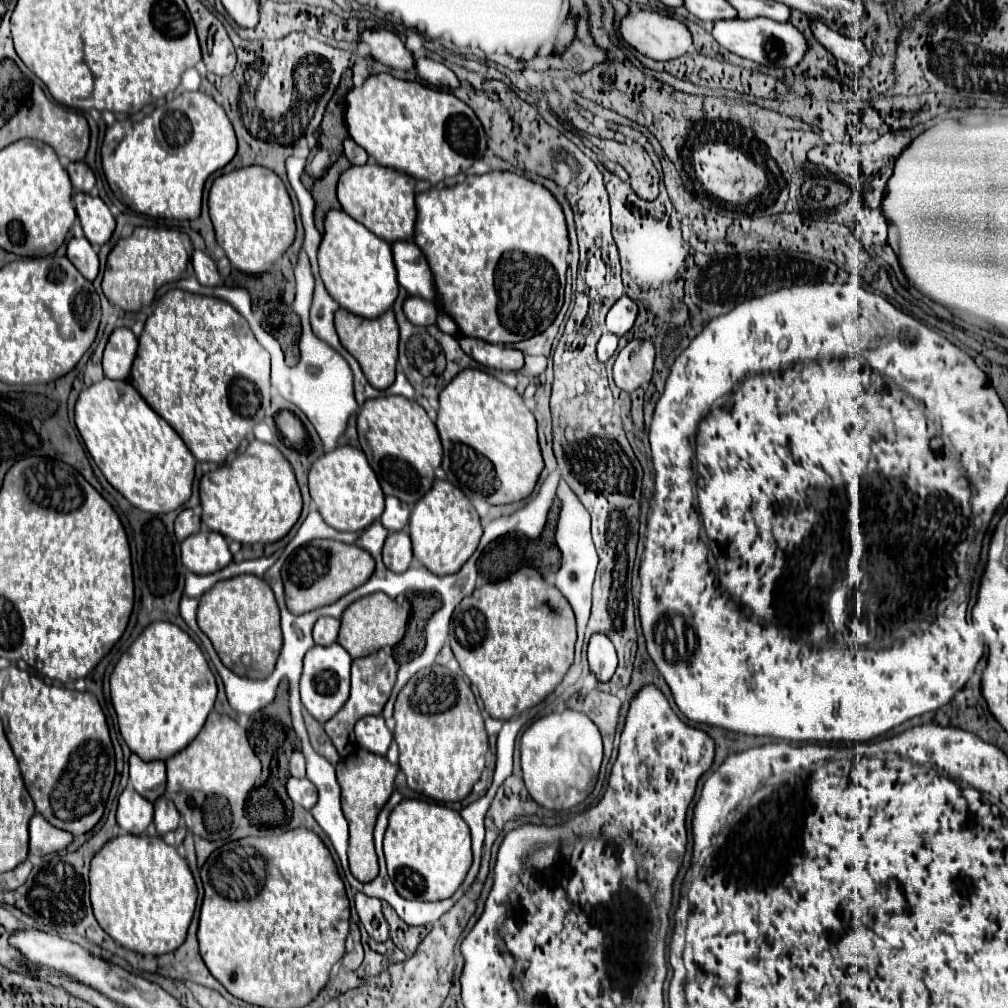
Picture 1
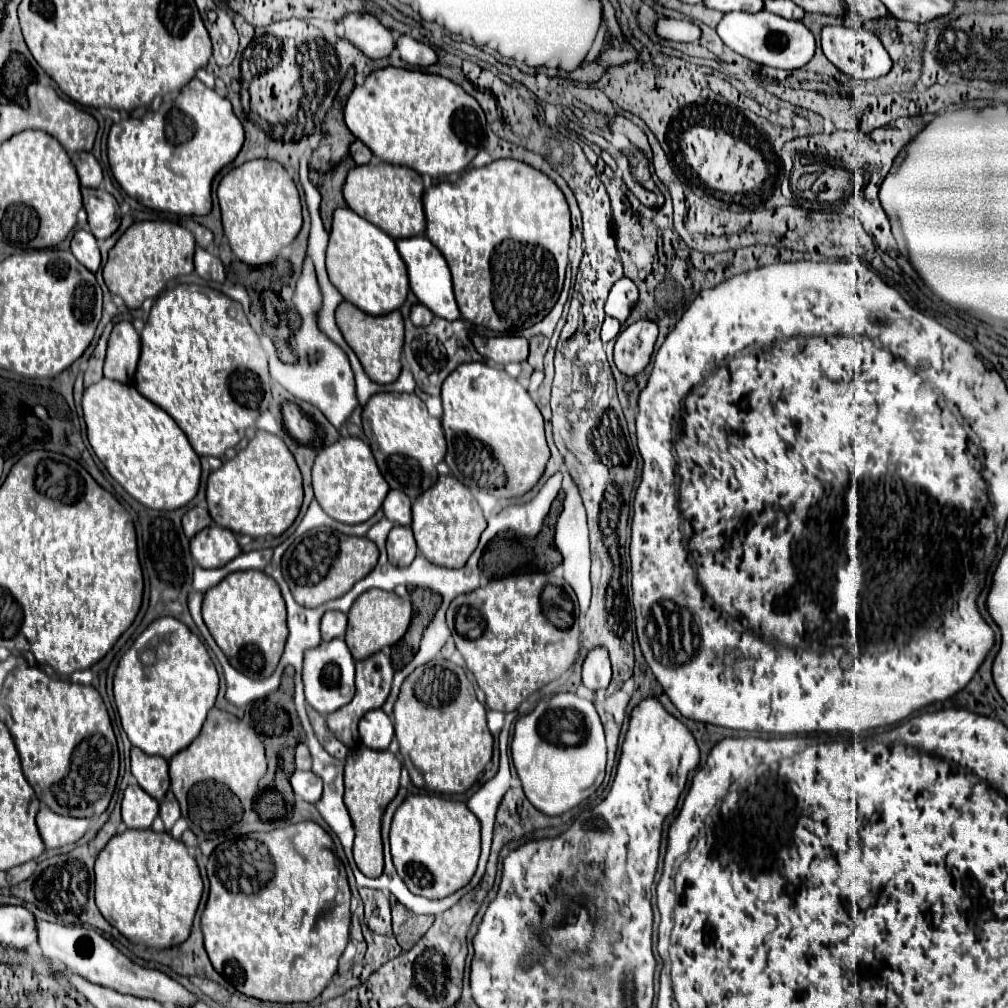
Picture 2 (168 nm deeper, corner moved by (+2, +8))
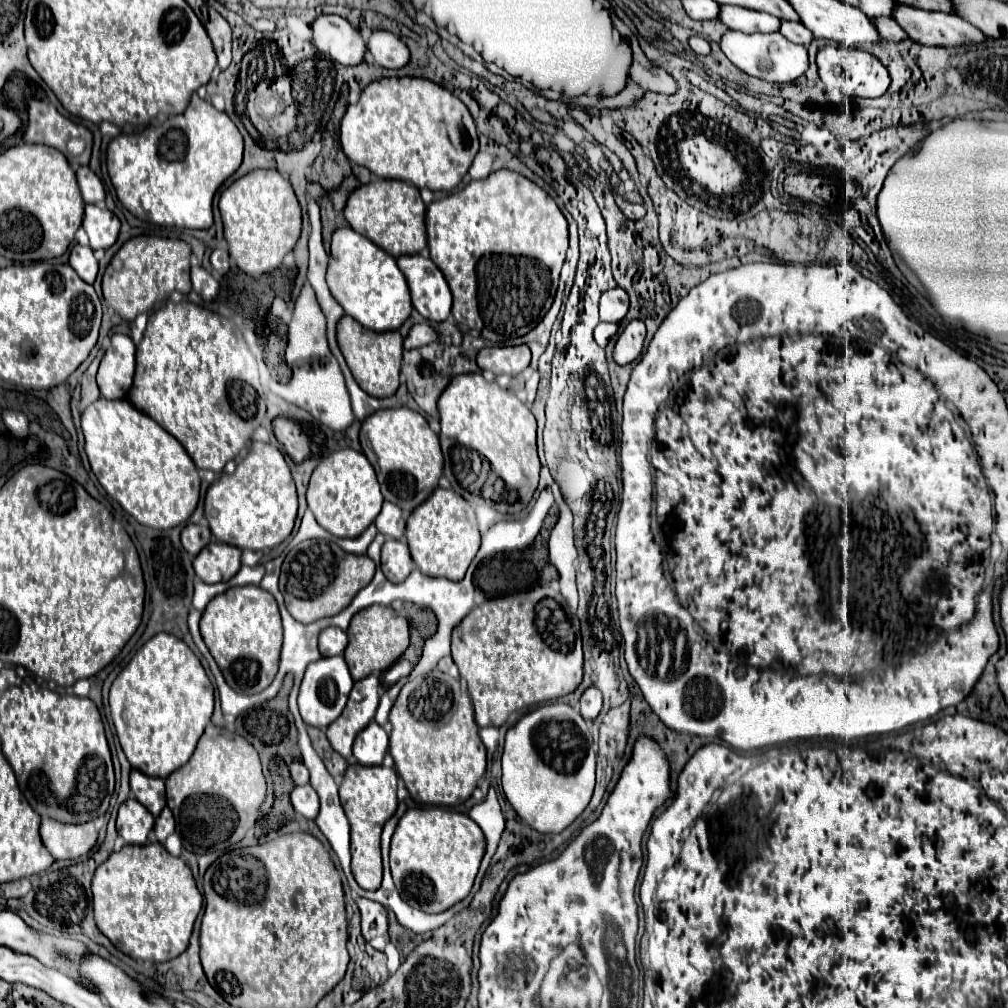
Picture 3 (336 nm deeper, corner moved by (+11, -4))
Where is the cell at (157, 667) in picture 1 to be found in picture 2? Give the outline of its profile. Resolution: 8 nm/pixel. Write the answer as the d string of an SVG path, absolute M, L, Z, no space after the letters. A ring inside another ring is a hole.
M160 617L124 653L114 675L114 699L134 747L170 761L200 733L218 695L218 673L202 641L180 621Z

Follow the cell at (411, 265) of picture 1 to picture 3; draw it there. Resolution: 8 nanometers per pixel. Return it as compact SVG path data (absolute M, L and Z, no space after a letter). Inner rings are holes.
M403 255L397 265L407 279L413 307L429 321L445 321L451 315L451 291L435 263L421 255Z

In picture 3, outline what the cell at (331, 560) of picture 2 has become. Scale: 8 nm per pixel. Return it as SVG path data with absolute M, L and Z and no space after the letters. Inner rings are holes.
M309 539L293 547L281 567L279 591L285 597L287 611L301 623L311 623L321 617L331 617L343 611L361 587L365 587L375 573L375 563L367 555L345 553L333 541Z

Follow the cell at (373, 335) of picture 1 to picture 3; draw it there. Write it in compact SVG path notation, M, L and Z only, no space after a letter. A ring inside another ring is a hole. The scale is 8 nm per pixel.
M343 315L337 323L337 343L355 381L359 381L359 387L365 393L371 393L373 397L395 395L399 387L399 365L401 365L401 353L403 353L403 337L399 335L399 331L377 333L377 331L365 329L353 317Z

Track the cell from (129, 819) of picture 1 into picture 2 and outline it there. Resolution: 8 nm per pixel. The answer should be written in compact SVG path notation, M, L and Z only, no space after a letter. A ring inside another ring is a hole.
M128 785L122 799L122 819L128 829L150 829L158 815L158 801L140 785Z

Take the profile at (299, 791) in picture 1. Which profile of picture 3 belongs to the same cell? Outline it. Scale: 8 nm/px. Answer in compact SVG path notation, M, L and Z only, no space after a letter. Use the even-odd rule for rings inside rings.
M311 785L295 787L291 793L291 803L295 811L307 819L315 819L319 813L319 797Z

